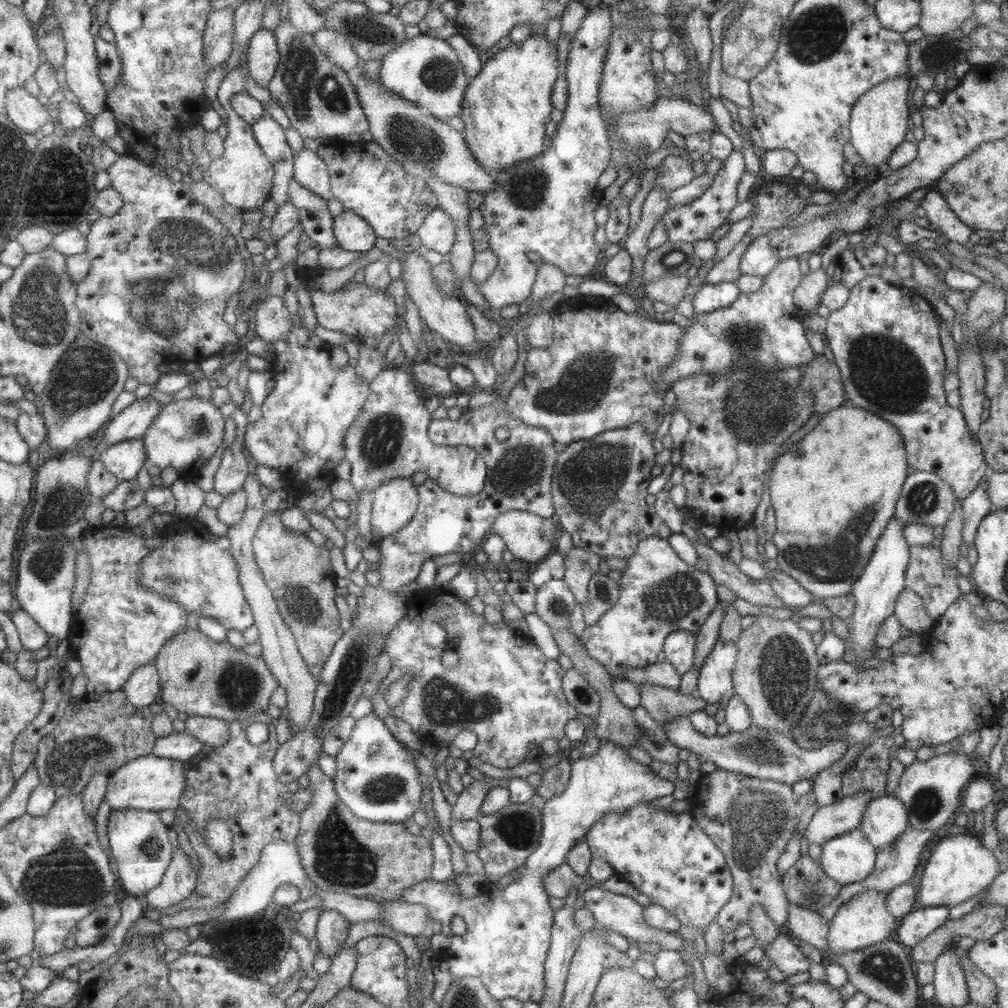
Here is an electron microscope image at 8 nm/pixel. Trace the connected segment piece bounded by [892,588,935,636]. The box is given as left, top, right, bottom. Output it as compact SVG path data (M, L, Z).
M905 588L895 600L892 616L897 619L901 627L918 636L934 627L935 624L931 618L927 617L922 598L912 590Z

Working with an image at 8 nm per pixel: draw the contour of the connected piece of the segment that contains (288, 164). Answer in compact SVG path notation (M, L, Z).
M267 112L252 127L259 149L274 168L269 197L280 205L288 199L288 182L292 179L294 152L285 141L284 130Z

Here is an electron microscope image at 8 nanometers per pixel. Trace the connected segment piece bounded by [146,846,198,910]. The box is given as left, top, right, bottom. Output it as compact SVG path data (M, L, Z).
M178 846L163 883L146 895L148 906L159 910L181 905L185 899L189 899L195 893L197 886L198 872Z

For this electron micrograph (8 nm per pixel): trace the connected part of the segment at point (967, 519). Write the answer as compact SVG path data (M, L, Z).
M987 474L981 478L981 482L978 486L975 486L975 490L962 498L962 542L967 547L970 545L971 540L974 540L976 528L979 526L981 519L993 510L992 504L988 501L985 485L987 485Z

